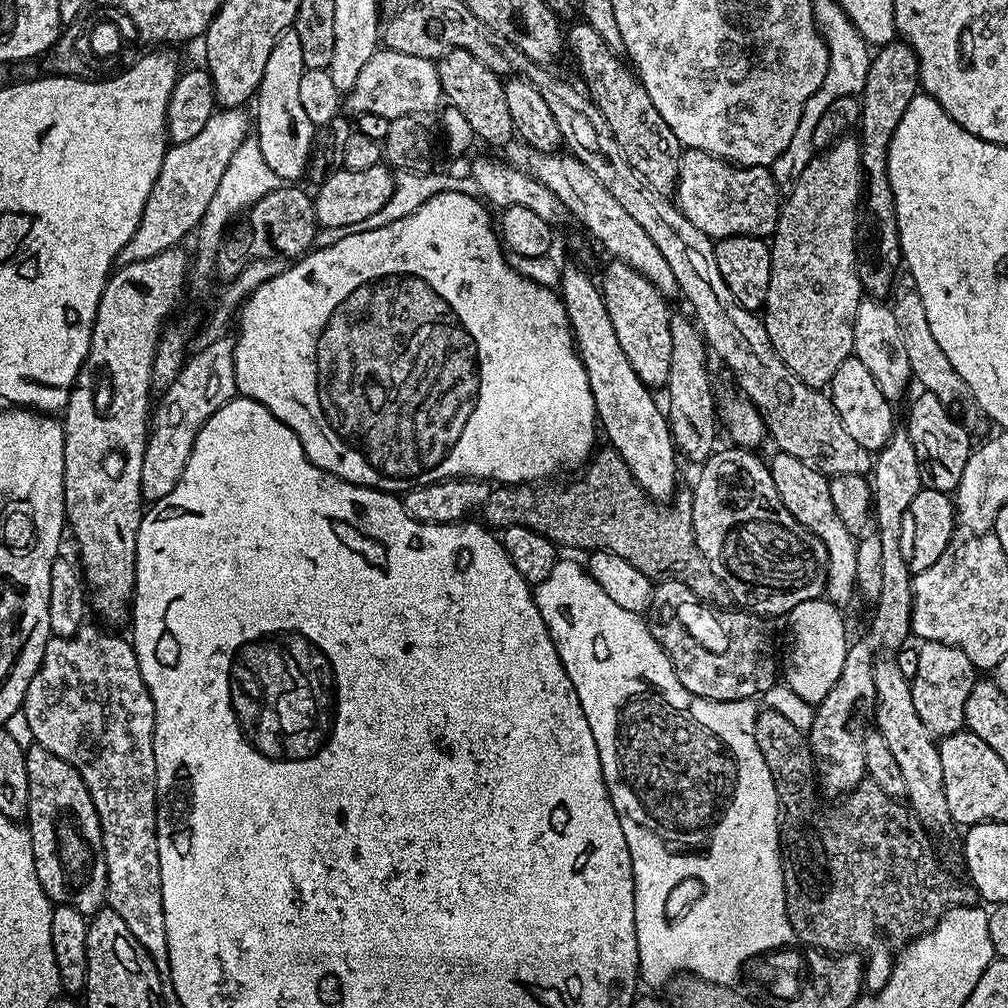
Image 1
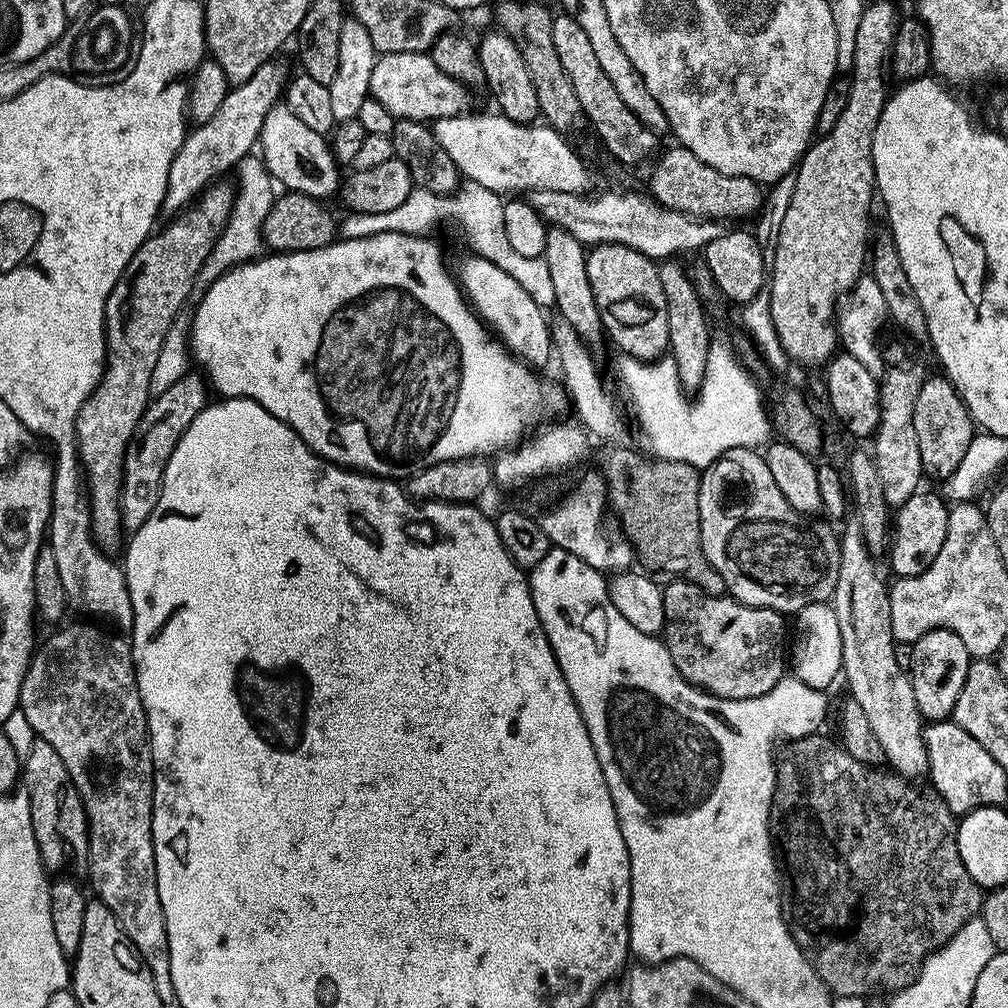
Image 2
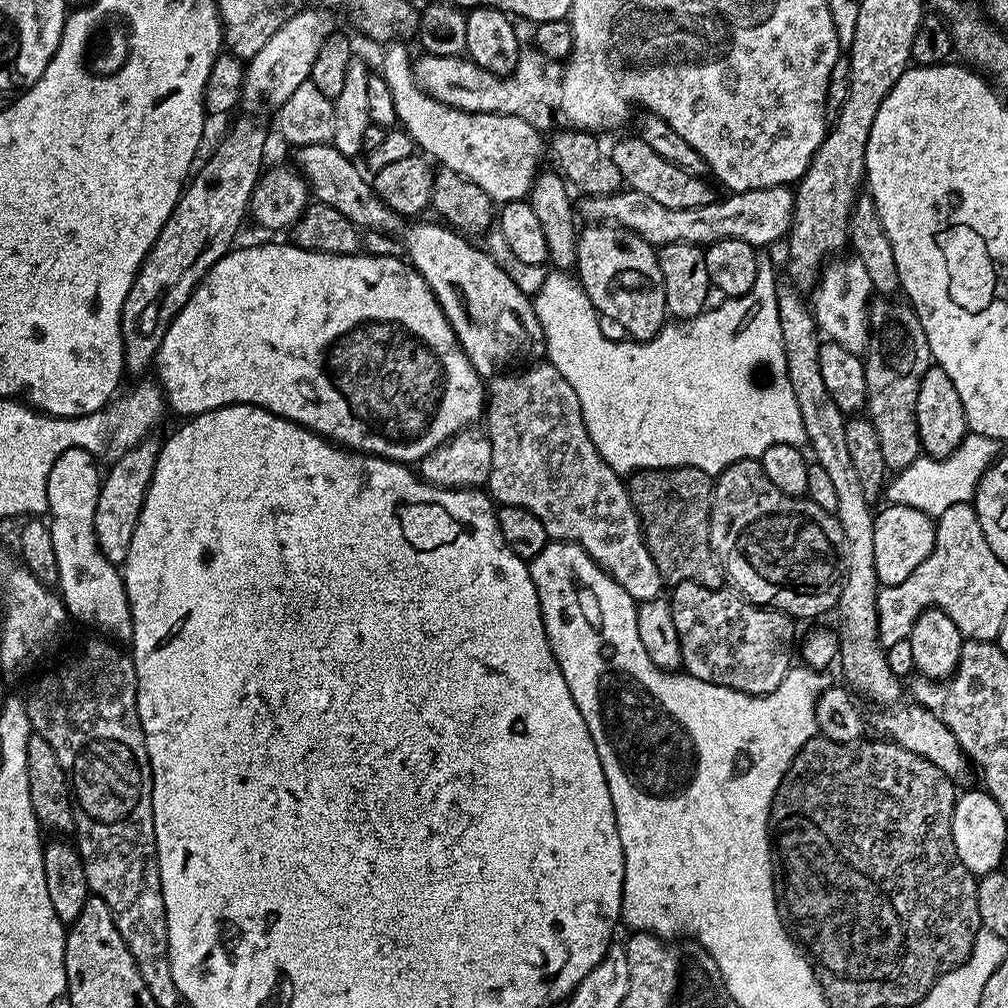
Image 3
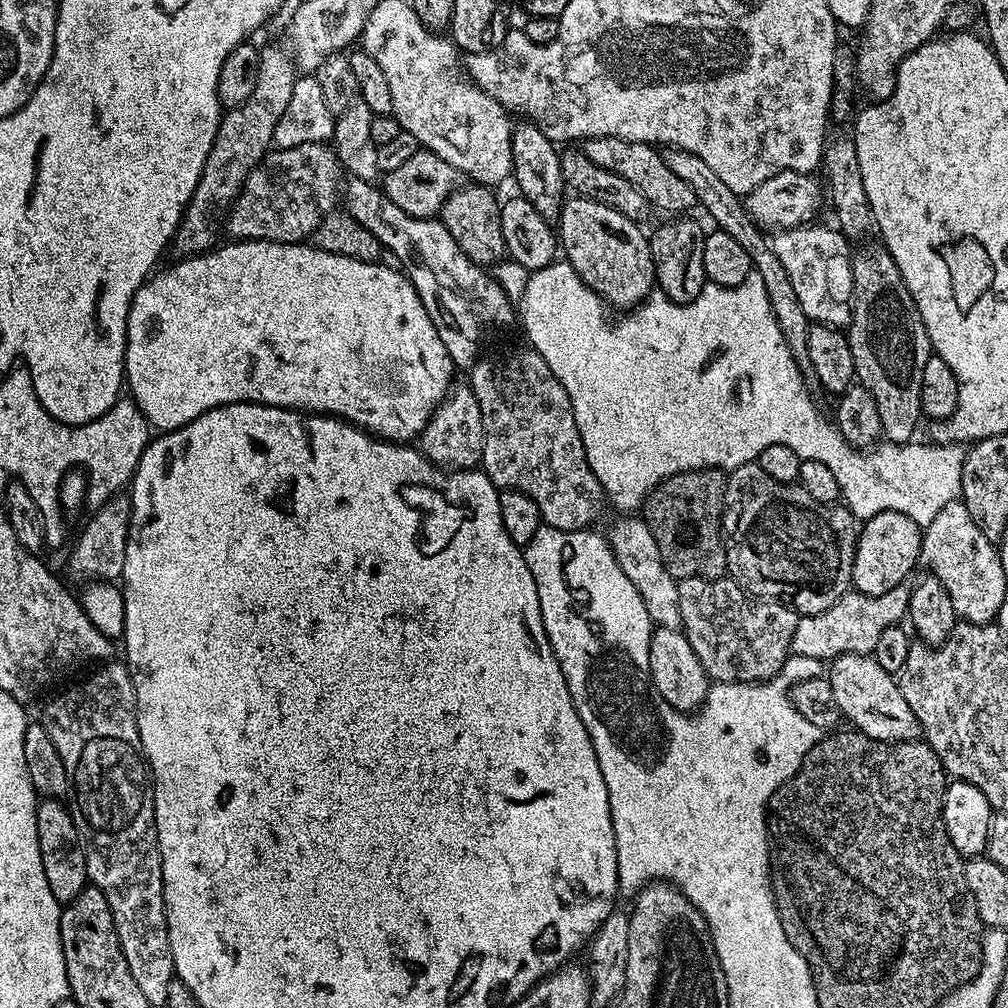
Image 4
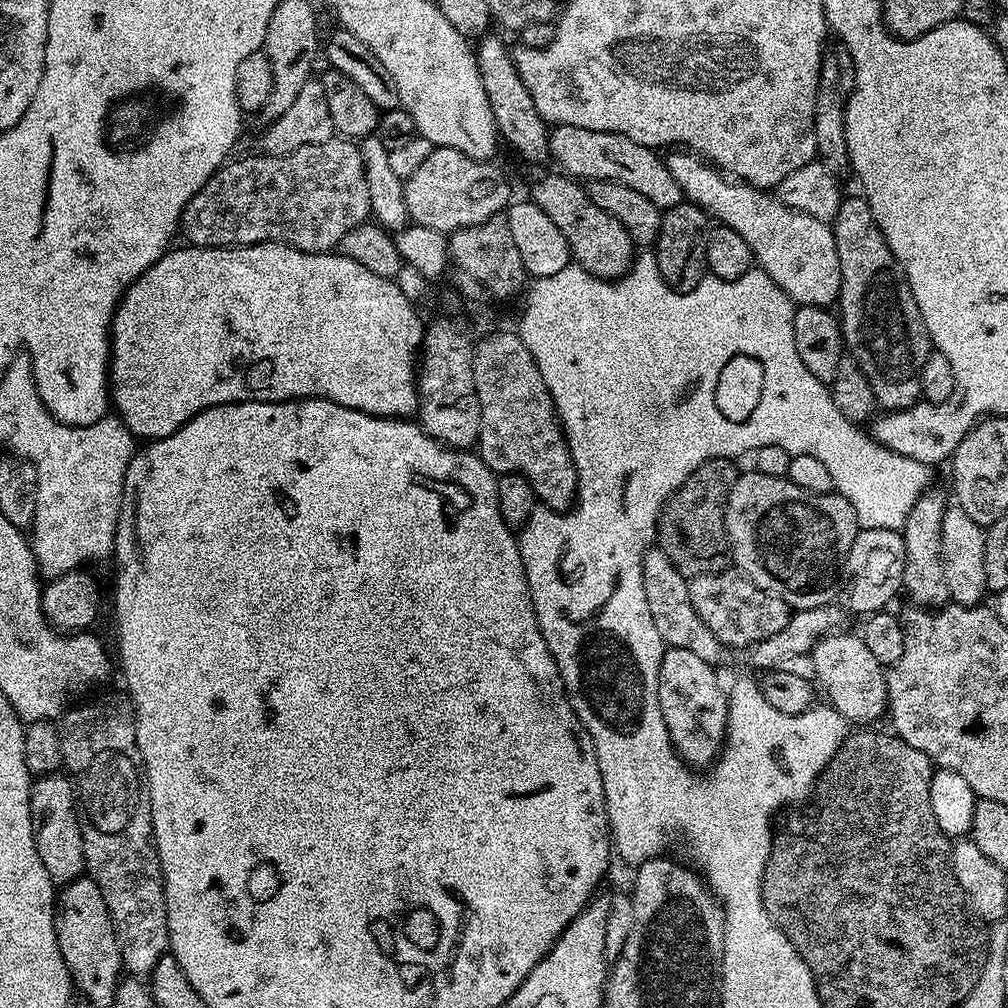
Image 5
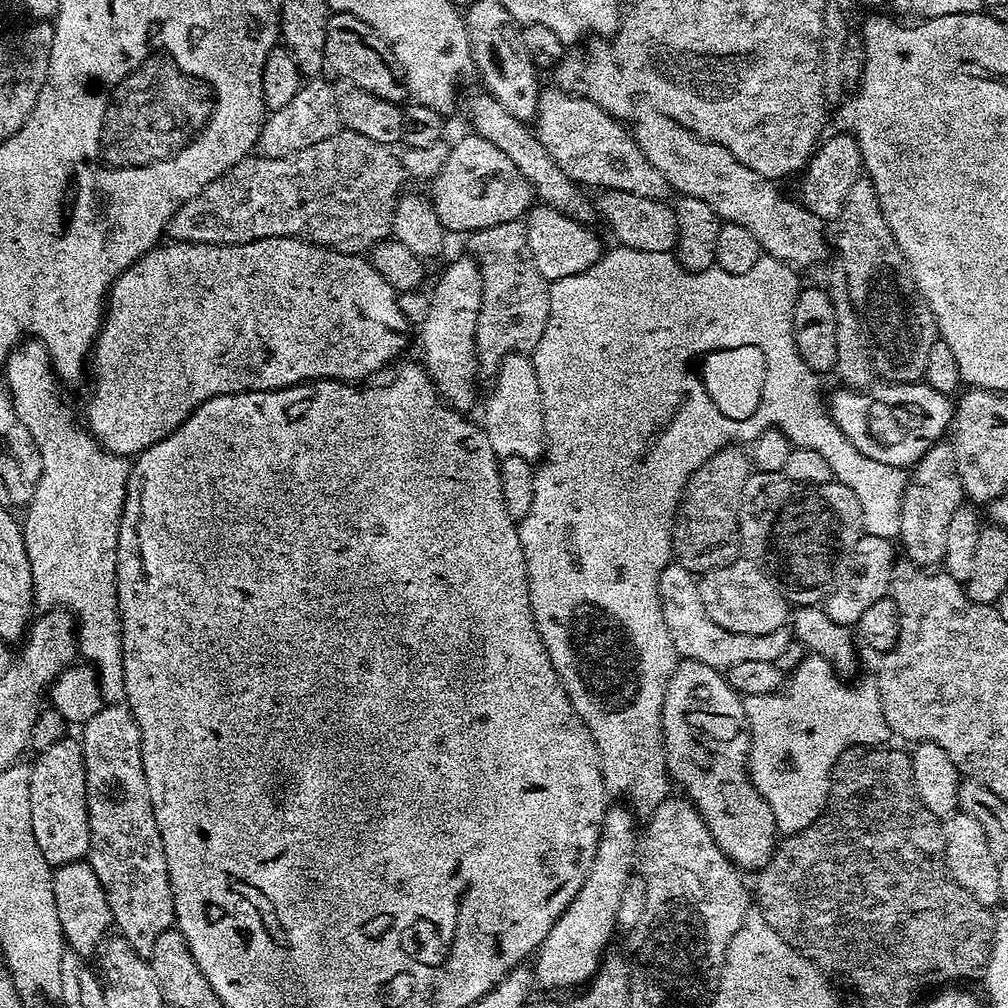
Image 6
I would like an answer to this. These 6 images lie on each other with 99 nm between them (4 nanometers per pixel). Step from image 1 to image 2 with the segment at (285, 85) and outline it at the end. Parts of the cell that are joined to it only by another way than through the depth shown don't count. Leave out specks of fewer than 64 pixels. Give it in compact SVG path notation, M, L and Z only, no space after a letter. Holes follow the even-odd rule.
M287 103L277 104L270 110L270 114L266 114L266 122L262 122L262 130L260 131L258 152L272 179L277 185L285 184L283 187L287 191L301 192L317 198L332 196L335 192L337 195L341 191L342 175L340 176L340 172L342 172L342 168L334 158L332 145L326 139L325 133L310 130L310 126L305 126L300 119L294 118L294 110L290 110Z

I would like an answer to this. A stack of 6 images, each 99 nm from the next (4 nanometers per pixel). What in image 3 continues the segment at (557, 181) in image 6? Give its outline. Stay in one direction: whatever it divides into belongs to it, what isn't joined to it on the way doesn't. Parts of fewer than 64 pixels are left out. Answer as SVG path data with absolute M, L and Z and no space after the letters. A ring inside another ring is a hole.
M592 222L584 227L579 229L576 238L574 276L588 296L588 302L596 307L597 313L605 321L613 320L618 327L625 328L628 331L625 333L631 339L646 342L652 336L658 335L666 323L668 307L666 306L666 290L662 286L662 270L658 270L657 249L620 224Z

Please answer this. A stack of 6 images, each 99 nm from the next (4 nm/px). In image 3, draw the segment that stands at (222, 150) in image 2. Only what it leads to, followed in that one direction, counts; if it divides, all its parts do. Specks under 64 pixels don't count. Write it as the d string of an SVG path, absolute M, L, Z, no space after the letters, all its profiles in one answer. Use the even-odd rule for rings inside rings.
M323 6L307 8L294 13L280 27L278 34L274 34L274 38L270 38L270 42L266 42L266 46L262 46L262 50L258 50L258 54L247 61L244 69L243 107L278 110L286 102L286 98L290 98L290 94L298 90L298 86L309 83L314 58L318 58L322 42L337 31L337 17Z

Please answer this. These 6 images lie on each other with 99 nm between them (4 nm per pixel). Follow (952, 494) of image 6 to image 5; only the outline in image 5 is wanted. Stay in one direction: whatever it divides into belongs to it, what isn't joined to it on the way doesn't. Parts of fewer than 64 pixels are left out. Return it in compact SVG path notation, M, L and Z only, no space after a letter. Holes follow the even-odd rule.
M929 491L921 496L910 510L906 518L902 535L906 546L906 562L904 563L903 591L908 591L911 602L917 608L935 610L947 603L948 583L946 582L946 570L944 569L944 555L942 554L942 518L946 501L940 492Z

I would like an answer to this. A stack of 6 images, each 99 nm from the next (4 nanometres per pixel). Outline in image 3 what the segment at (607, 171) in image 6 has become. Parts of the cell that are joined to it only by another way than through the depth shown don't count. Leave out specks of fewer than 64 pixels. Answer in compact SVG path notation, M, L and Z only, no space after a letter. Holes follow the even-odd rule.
M632 134L629 140L620 140L616 145L611 145L610 155L614 166L618 166L621 181L631 191L646 194L662 206L686 210L706 206L714 199L714 192L707 184L709 182L707 179L674 166L674 162L666 162L666 158L662 158L662 154L654 154L654 150L650 150L650 146L646 146L646 142L642 142L639 135Z

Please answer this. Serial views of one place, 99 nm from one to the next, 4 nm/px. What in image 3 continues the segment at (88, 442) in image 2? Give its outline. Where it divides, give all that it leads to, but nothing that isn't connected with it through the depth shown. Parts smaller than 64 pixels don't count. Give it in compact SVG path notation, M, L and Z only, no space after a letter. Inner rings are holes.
M244 120L241 124L236 124L228 133L224 136L224 141L216 148L216 153L205 162L201 163L199 167L195 169L194 175L189 179L185 189L180 193L180 201L174 206L172 216L166 218L166 226L162 226L162 230L158 234L158 238L154 242L154 246L146 254L146 258L142 262L142 266L136 271L136 277L134 278L134 286L130 286L130 294L126 294L126 302L122 306L122 318L120 319L120 325L122 326L122 342L124 343L124 366L129 373L132 372L144 372L149 371L150 365L156 359L156 352L160 349L160 343L162 338L166 334L166 330L170 326L170 322L175 318L177 314L182 310L182 306L186 306L186 302L192 297L192 291L195 288L200 287L200 279L203 278L210 271L224 255L231 252L234 245L237 243L236 235L240 232L240 223L243 222L244 216L249 215L250 205L252 202L252 191L254 186L260 181L262 175L262 169L264 164L264 147L268 144L268 132L259 124L256 120Z

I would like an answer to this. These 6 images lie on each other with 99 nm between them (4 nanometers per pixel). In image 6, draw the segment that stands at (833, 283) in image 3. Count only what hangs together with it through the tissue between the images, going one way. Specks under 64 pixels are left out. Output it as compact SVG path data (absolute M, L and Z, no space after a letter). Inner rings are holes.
M664 116L651 119L637 126L634 143L648 167L663 183L665 180L670 187L677 188L680 196L698 198L698 202L710 206L723 223L737 224L750 230L760 243L761 253L772 256L781 264L797 269L808 268L823 258L822 222L807 212L803 204L779 196L773 181L742 166L742 162L735 160L722 145L702 140Z

